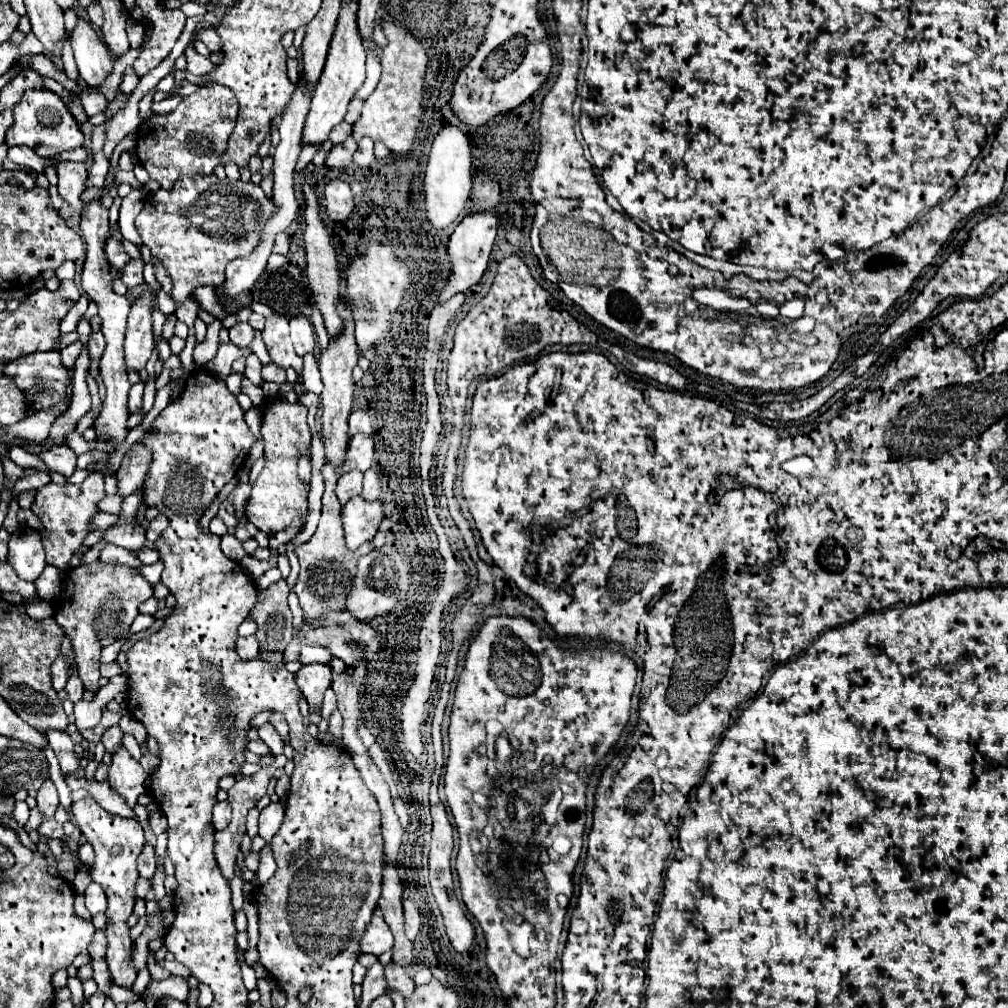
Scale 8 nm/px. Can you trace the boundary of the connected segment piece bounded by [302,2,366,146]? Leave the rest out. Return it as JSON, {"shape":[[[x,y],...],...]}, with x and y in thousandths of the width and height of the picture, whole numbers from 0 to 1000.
{"shape":[[[339,2],[339,10],[337,10],[335,24],[333,24],[333,32],[331,32],[329,42],[327,42],[325,58],[323,58],[319,75],[315,79],[315,89],[310,95],[310,105],[308,105],[308,111],[304,115],[304,123],[300,129],[300,145],[319,143],[325,137],[327,129],[341,119],[341,113],[343,113],[347,99],[361,83],[363,52],[359,48],[359,42],[355,38],[355,30],[351,26],[351,12],[353,10],[355,10],[353,2]]]}

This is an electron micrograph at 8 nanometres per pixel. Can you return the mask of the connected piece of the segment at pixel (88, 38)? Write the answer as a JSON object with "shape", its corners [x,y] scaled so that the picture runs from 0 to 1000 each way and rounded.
{"shape":[[[79,18],[77,28],[69,36],[79,75],[89,87],[97,87],[113,69],[113,56],[83,18]]]}

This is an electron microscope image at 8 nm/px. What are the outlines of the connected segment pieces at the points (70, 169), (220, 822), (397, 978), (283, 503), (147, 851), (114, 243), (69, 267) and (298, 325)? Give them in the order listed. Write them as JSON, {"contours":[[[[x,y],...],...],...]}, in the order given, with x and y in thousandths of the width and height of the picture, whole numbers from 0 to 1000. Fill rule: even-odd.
{"contours":[[[[60,161],[60,163],[56,163],[56,171],[60,177],[58,179],[60,194],[75,208],[81,208],[83,200],[79,198],[79,192],[85,187],[83,181],[87,177],[83,163],[81,161]]],[[[214,796],[212,808],[210,808],[210,819],[214,823],[222,823],[228,815],[228,798],[226,796]]],[[[389,954],[381,958],[381,970],[387,982],[393,982],[399,990],[405,990],[411,984],[411,972],[403,966],[399,958],[391,958]]],[[[266,395],[264,407],[260,415],[260,437],[262,437],[262,452],[264,462],[250,480],[250,490],[244,500],[244,514],[250,518],[256,526],[270,532],[274,528],[280,528],[294,512],[300,512],[304,516],[306,508],[306,480],[296,476],[294,470],[294,458],[298,446],[308,444],[308,427],[304,421],[304,403],[300,401],[286,401],[278,395]]],[[[143,837],[141,847],[137,849],[137,865],[141,871],[151,871],[155,865],[155,853],[153,853],[153,839],[151,837]]],[[[107,234],[105,236],[105,256],[107,256],[107,262],[109,264],[113,264],[113,266],[121,266],[123,262],[125,262],[125,256],[129,256],[125,250],[123,250],[123,244],[115,238],[115,236],[111,236],[111,234]]],[[[63,260],[62,264],[58,264],[56,268],[54,268],[54,272],[56,272],[56,276],[58,278],[71,278],[73,276],[73,270],[75,268],[75,264],[73,264],[73,260]]],[[[294,313],[288,317],[288,335],[292,339],[296,353],[302,353],[304,349],[312,349],[313,331],[312,331],[312,323],[308,321],[306,315]]]]}

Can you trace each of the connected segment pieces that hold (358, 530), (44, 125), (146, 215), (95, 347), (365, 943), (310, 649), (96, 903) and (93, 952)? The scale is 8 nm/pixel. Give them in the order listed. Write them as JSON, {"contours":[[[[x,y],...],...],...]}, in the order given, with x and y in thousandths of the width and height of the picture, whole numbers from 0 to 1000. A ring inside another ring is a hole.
{"contours":[[[[359,492],[345,496],[339,502],[339,520],[343,528],[343,544],[353,546],[357,540],[367,538],[381,514],[377,498],[363,498]]],[[[26,89],[22,99],[14,105],[14,123],[6,131],[6,145],[28,145],[38,155],[50,157],[63,149],[71,149],[81,145],[83,135],[79,131],[79,125],[69,117],[69,111],[65,109],[65,103],[58,99],[58,95],[50,89]]],[[[179,175],[171,188],[157,188],[145,194],[141,210],[135,214],[135,228],[151,254],[171,276],[171,298],[183,300],[196,284],[218,284],[228,258],[248,252],[256,240],[256,228],[272,210],[272,200],[250,181],[216,179],[206,175]]],[[[91,327],[89,331],[89,337],[87,337],[87,347],[89,347],[89,355],[91,357],[99,357],[101,355],[101,347],[103,347],[105,339],[103,339],[103,333],[99,327]]],[[[373,903],[369,909],[369,915],[365,917],[365,921],[361,923],[359,931],[357,931],[357,942],[363,946],[371,946],[377,948],[379,944],[389,940],[389,927],[387,921],[383,919],[379,907]]],[[[300,641],[298,645],[298,659],[308,659],[308,657],[319,657],[319,659],[325,659],[329,653],[327,647],[323,647],[319,641]]],[[[91,875],[85,881],[83,891],[85,891],[85,901],[89,903],[89,907],[95,907],[95,905],[103,905],[105,903],[105,889],[101,887],[101,879],[97,879],[95,875]]],[[[95,923],[93,931],[91,931],[91,937],[87,938],[87,946],[93,952],[103,952],[105,950],[105,927],[103,927],[103,923]]]]}

